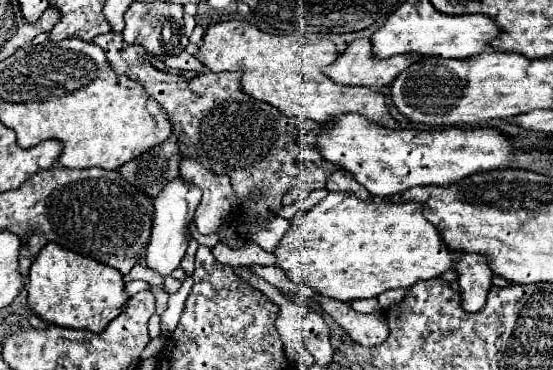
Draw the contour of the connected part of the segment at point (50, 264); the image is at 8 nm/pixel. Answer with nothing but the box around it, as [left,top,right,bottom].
[28,243,128,333]

